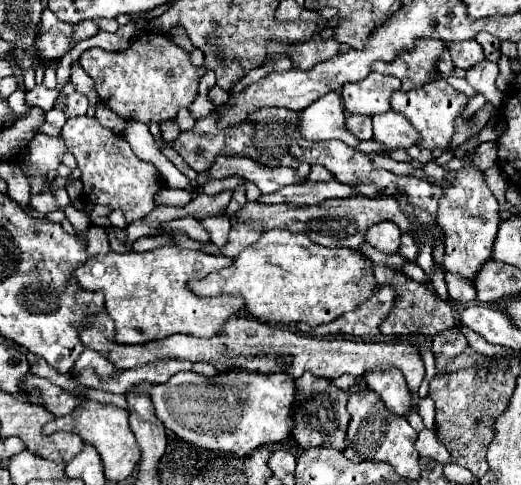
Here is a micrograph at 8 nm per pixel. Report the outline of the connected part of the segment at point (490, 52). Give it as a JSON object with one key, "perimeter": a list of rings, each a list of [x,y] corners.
{"perimeter":[[[479,32],[475,36],[475,40],[481,44],[481,48],[485,50],[485,58],[491,60],[491,62],[497,62],[501,58],[501,52],[499,52],[499,40],[495,40],[491,34],[487,32]]]}

